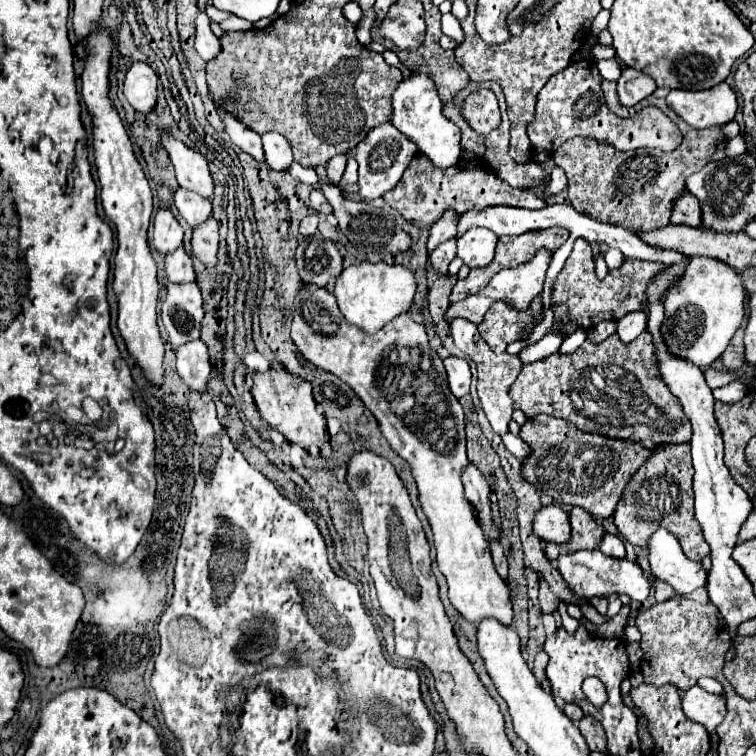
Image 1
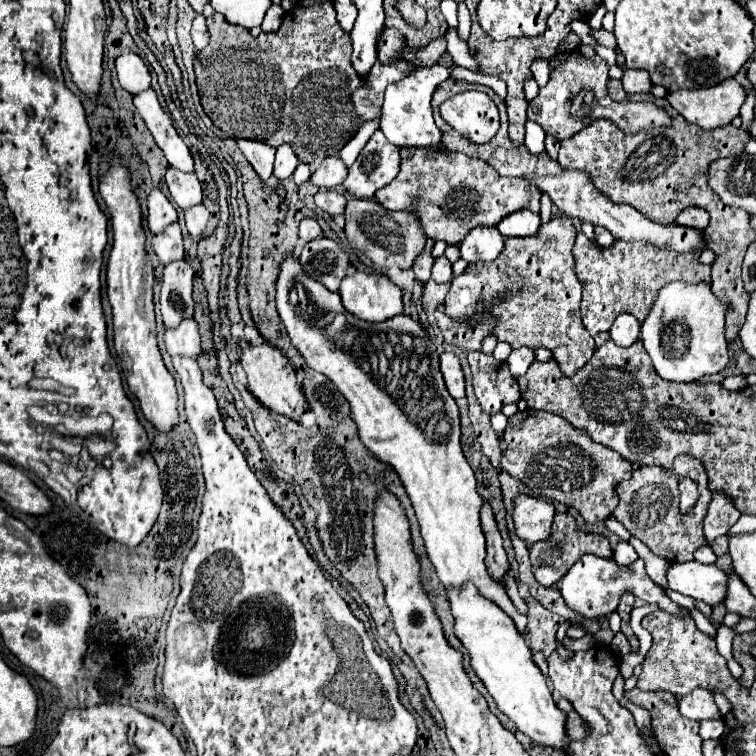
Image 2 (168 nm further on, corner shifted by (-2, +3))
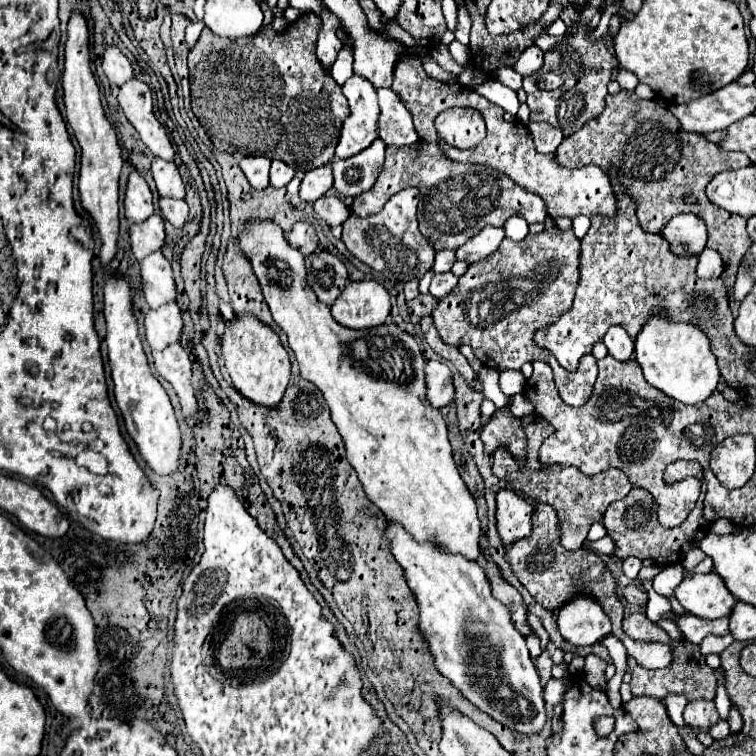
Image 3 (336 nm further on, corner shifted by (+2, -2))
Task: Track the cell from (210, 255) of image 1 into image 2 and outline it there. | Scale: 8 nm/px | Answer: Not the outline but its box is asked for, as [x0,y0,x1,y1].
[184,204,210,236]

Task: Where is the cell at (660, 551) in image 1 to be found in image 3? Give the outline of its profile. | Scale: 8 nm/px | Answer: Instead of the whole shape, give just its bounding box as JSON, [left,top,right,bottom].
[674,571,736,619]

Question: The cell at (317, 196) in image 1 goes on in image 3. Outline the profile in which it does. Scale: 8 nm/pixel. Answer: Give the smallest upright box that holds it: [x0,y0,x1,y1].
[314,195,350,227]

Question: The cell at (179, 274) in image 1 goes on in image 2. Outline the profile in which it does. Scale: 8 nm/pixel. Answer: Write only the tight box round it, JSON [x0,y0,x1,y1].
[152,222,184,264]

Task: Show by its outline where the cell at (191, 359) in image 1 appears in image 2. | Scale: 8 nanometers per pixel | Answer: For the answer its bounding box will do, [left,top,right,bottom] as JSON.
[164,320,200,358]

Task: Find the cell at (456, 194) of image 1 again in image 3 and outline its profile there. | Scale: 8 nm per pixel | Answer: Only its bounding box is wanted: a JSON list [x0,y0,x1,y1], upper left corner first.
[352,141,548,251]

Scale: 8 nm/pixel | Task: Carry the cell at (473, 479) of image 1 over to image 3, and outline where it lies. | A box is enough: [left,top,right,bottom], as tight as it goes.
[482,553,530,635]

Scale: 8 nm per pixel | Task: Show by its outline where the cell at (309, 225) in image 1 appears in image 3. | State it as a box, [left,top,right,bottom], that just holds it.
[288,221,318,257]

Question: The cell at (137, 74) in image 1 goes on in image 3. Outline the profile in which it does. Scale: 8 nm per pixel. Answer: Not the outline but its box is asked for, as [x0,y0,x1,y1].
[102,47,134,85]

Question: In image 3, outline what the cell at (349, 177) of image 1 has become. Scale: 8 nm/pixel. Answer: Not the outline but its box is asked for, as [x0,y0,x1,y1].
[336,75,378,159]

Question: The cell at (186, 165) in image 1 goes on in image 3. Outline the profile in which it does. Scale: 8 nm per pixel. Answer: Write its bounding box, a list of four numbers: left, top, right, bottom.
[118,79,174,161]

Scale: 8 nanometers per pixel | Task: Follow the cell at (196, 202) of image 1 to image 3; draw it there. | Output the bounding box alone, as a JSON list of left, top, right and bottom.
[152,159,186,199]

